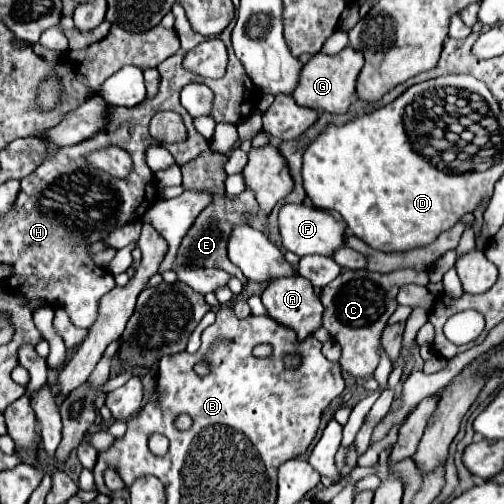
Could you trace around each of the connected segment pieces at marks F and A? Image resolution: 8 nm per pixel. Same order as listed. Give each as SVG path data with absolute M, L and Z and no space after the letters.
M285 203L279 209L279 231L281 231L281 241L287 251L293 251L299 257L305 255L323 255L323 257L333 257L337 249L345 245L345 233L347 233L347 223L339 213L329 213L329 211L319 211L317 207L311 205L293 205Z
M281 277L269 283L269 287L261 295L263 305L267 309L267 315L275 321L279 321L283 327L289 327L297 333L299 339L305 339L313 335L321 327L321 313L323 305L319 297L313 293L313 285L305 277Z

